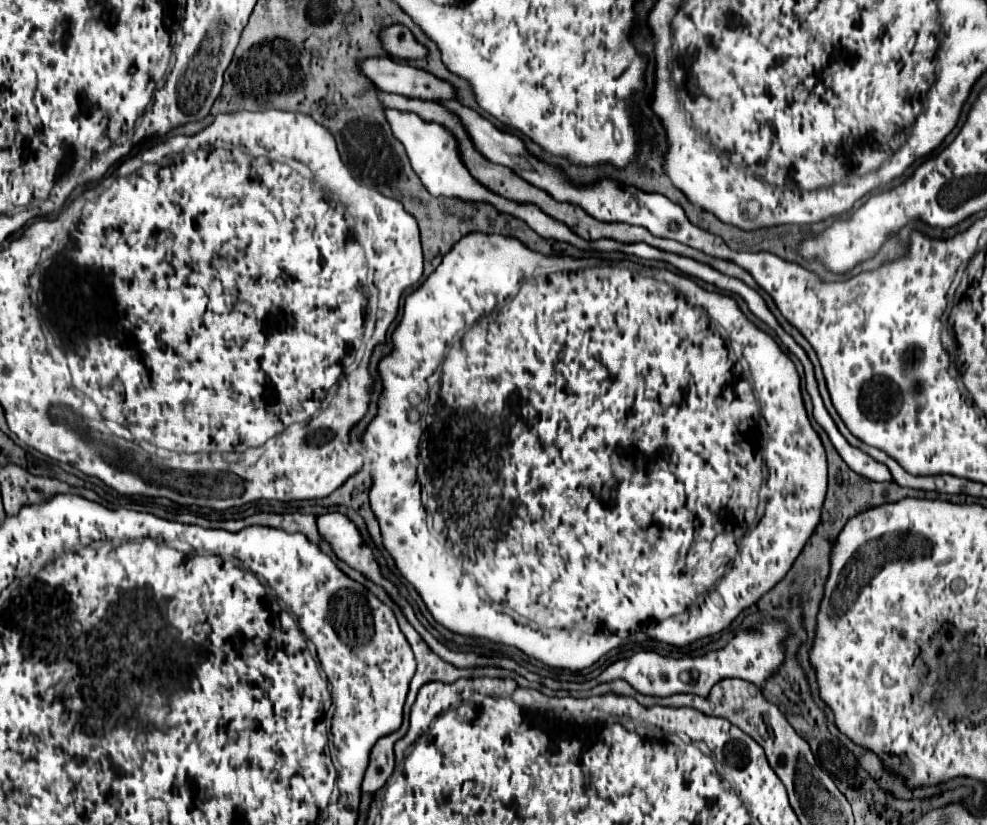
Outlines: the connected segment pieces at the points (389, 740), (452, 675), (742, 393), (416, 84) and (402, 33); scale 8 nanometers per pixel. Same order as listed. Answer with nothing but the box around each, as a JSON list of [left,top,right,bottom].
[[363,717,407,793],[371,587,479,703],[361,231,827,671],[361,59,455,101],[381,25,429,59]]

